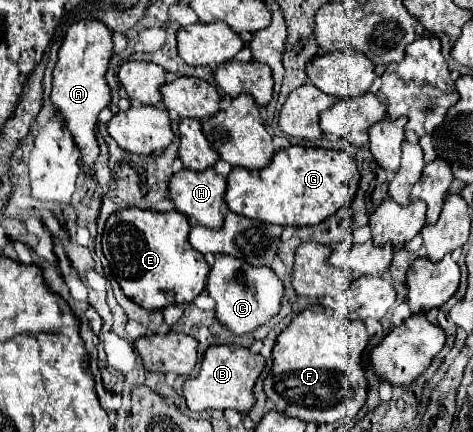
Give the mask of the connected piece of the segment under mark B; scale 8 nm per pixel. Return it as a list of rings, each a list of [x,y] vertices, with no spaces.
[[[210,346],[204,354],[200,374],[196,378],[188,378],[184,382],[184,398],[192,412],[204,412],[210,408],[218,410],[238,410],[240,414],[246,414],[256,398],[254,398],[254,382],[262,374],[266,366],[266,360],[260,354],[252,354],[248,348],[242,346]]]

